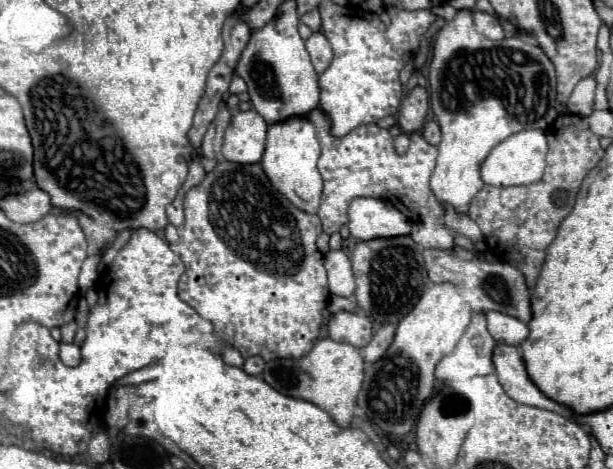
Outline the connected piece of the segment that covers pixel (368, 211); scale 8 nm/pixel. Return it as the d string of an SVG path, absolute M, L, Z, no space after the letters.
M355 198L349 206L349 232L355 240L409 236L411 222L391 204L377 198Z

